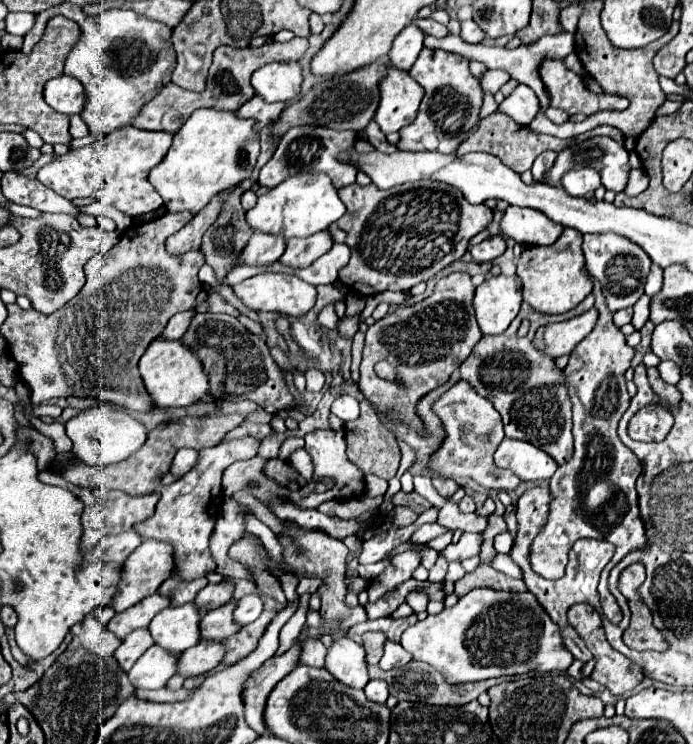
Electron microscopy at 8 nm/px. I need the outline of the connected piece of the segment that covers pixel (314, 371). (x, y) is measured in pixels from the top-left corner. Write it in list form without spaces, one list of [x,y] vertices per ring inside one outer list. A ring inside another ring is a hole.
[[[308,367],[304,375],[308,392],[316,393],[322,389],[325,383],[325,376],[322,371],[316,367]]]

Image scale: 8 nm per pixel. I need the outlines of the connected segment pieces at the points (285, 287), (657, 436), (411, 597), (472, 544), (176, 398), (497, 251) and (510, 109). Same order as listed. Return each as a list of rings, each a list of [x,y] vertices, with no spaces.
[[[261,273],[251,279],[245,279],[233,285],[235,295],[255,312],[277,312],[282,315],[299,318],[313,308],[317,299],[317,291],[313,285],[301,281],[295,275],[285,273]]]
[[[643,407],[629,421],[627,433],[635,441],[663,441],[673,427],[673,415],[667,407]]]
[[[411,592],[406,599],[406,603],[414,610],[415,613],[426,611],[428,602],[428,596],[422,592]]]
[[[463,533],[461,539],[457,543],[447,545],[447,549],[443,549],[441,555],[447,561],[467,559],[467,557],[479,555],[479,547],[481,547],[481,533]]]
[[[155,339],[155,343],[151,343],[141,357],[139,371],[157,407],[189,407],[199,401],[215,401],[209,391],[209,379],[203,371],[203,363],[195,355],[195,349],[187,347],[183,341]]]
[[[491,235],[485,241],[481,241],[479,245],[471,247],[469,253],[471,253],[473,261],[477,261],[477,263],[493,261],[505,253],[505,237],[503,235]]]
[[[517,85],[515,91],[499,105],[499,111],[507,113],[517,123],[527,127],[539,113],[539,99],[527,85]]]

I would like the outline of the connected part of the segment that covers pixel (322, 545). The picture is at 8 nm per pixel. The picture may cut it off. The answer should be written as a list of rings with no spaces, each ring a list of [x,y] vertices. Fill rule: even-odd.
[[[295,523],[291,529],[285,531],[285,535],[279,535],[279,541],[285,549],[285,563],[293,565],[295,573],[299,577],[321,577],[323,585],[319,587],[321,595],[321,617],[323,619],[343,619],[343,627],[339,631],[349,629],[357,623],[367,621],[367,613],[363,607],[347,607],[345,605],[345,595],[347,595],[347,583],[345,583],[345,557],[347,557],[347,547],[339,539],[331,539],[329,535],[321,531],[305,531],[299,529]]]

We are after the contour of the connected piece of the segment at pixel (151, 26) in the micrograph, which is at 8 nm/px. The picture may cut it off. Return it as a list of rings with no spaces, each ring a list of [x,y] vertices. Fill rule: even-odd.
[[[61,3],[57,7],[41,11],[39,15],[35,15],[35,25],[25,35],[21,49],[25,55],[29,55],[37,41],[43,37],[45,21],[53,15],[63,15],[75,21],[81,29],[79,41],[65,57],[63,73],[81,81],[87,91],[87,101],[81,117],[91,133],[107,135],[123,125],[131,125],[141,107],[151,101],[163,85],[171,81],[171,73],[175,69],[175,49],[171,43],[173,29],[165,23],[125,9],[111,9],[99,13],[97,17],[89,17],[81,11],[81,7],[75,7],[73,3]]]

